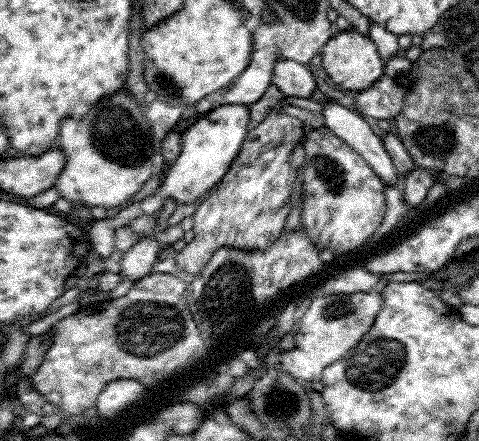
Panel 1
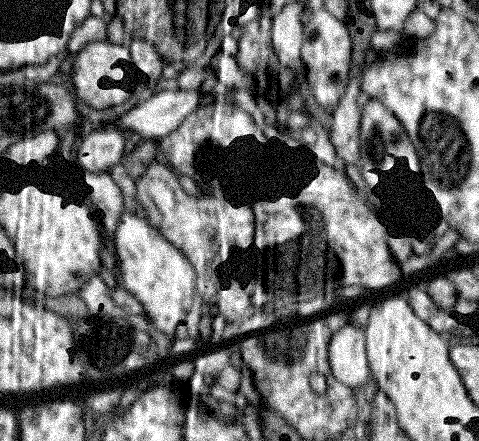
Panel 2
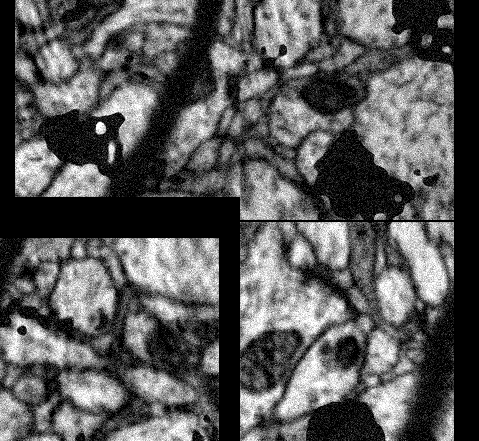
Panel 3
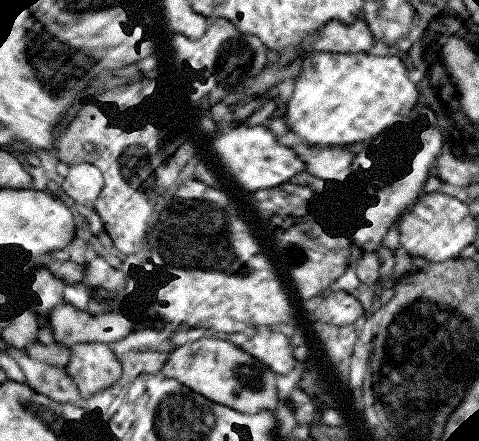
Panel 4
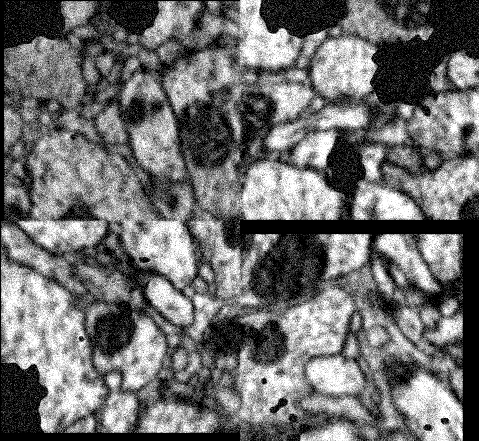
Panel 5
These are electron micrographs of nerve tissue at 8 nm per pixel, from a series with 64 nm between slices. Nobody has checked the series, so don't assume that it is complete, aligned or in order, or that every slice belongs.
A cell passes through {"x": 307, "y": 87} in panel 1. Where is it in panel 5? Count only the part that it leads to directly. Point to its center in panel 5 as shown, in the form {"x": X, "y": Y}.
{"x": 317, "y": 151}

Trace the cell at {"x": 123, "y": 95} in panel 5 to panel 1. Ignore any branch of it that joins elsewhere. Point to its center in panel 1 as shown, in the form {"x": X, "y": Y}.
{"x": 336, "y": 322}

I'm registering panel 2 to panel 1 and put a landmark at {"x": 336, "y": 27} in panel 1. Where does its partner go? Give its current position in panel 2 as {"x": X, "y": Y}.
{"x": 67, "y": 81}

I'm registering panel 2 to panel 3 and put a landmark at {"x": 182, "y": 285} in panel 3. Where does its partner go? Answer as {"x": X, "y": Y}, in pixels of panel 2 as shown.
{"x": 9, "y": 53}

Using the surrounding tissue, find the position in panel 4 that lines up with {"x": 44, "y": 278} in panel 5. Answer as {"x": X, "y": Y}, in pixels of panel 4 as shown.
{"x": 302, "y": 35}

